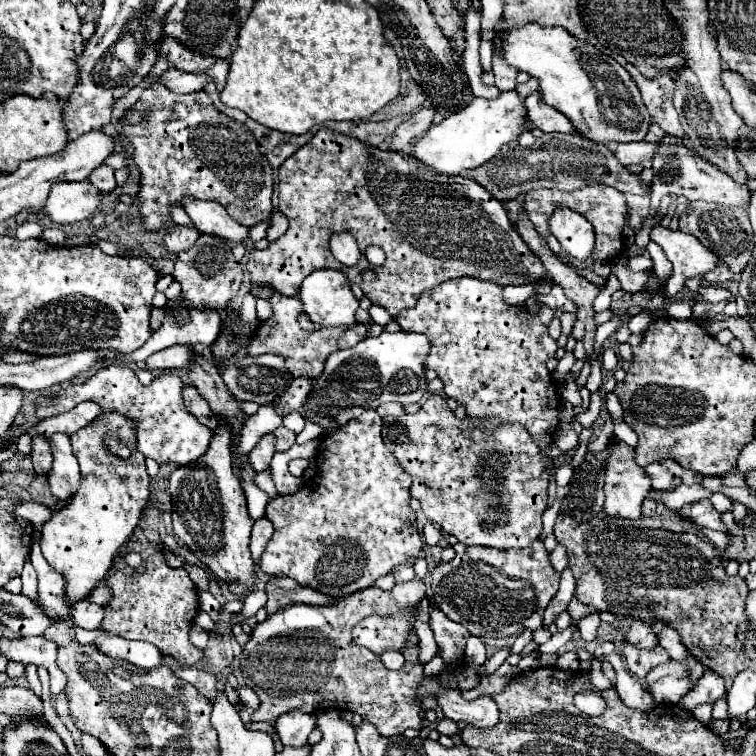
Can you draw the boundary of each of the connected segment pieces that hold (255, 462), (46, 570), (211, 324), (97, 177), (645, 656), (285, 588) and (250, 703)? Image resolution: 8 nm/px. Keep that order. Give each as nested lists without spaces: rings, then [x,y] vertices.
[[[267,435],[257,443],[257,447],[247,457],[249,457],[249,463],[253,465],[255,471],[263,471],[265,467],[269,467],[273,453],[275,453],[275,437]]]
[[[37,541],[31,547],[31,563],[39,575],[39,607],[49,615],[67,614],[69,606],[65,598],[65,577],[45,561]]]
[[[179,295],[177,299],[167,301],[163,311],[165,311],[165,319],[163,319],[163,325],[159,327],[159,331],[155,331],[149,337],[149,341],[143,345],[143,349],[137,349],[131,355],[117,355],[119,361],[123,361],[123,363],[133,363],[133,361],[141,363],[149,355],[153,355],[153,353],[157,353],[157,351],[161,351],[165,347],[171,347],[171,345],[197,345],[197,343],[211,345],[219,335],[219,325],[221,325],[219,313],[209,311],[209,307],[205,307],[205,311],[197,311],[197,307],[189,307],[189,303],[185,303],[183,295]]]
[[[101,165],[101,167],[97,167],[97,169],[91,173],[89,181],[91,181],[99,191],[103,191],[103,193],[115,193],[117,183],[115,183],[113,173],[115,173],[113,167],[109,167],[109,165]]]
[[[623,643],[623,657],[627,661],[627,669],[637,675],[639,679],[643,679],[655,665],[661,665],[665,661],[669,661],[669,655],[665,649],[661,649],[659,645],[651,651],[645,649],[635,649],[629,643]]]
[[[273,577],[267,587],[267,613],[275,613],[287,605],[295,605],[295,603],[307,603],[307,605],[333,605],[337,603],[337,599],[325,599],[325,595],[321,595],[321,591],[313,591],[311,587],[301,587],[297,581],[289,579],[289,577]]]
[[[235,679],[235,685],[231,685],[231,687],[233,687],[233,689],[239,693],[239,697],[241,697],[243,711],[241,711],[239,715],[241,715],[243,723],[249,723],[253,711],[259,707],[259,699],[257,699],[257,695],[253,695],[253,691],[251,691],[249,687],[241,687],[241,685],[237,683],[237,679]]]

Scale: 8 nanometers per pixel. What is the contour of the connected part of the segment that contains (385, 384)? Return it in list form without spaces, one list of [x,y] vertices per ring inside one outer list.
[[[389,333],[367,337],[351,349],[335,351],[325,363],[323,375],[315,381],[313,395],[307,407],[337,417],[339,425],[355,419],[367,409],[377,409],[383,403],[419,403],[427,393],[425,359],[429,353],[429,339],[421,333]]]

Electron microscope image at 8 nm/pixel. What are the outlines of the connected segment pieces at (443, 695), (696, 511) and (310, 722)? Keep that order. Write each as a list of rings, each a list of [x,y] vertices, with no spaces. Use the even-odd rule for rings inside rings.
[[[437,677],[423,679],[419,685],[419,693],[423,695],[437,693],[439,707],[446,717],[455,722],[464,721],[475,727],[487,729],[497,725],[499,719],[499,713],[495,713],[497,703],[489,695],[480,696],[473,701],[465,701],[459,689],[443,689]]]
[[[701,499],[693,505],[685,505],[681,509],[681,515],[687,517],[691,523],[697,523],[699,527],[709,527],[715,531],[727,531],[721,523],[721,513],[717,513],[709,499]]]
[[[289,711],[275,721],[275,731],[283,745],[303,747],[315,727],[315,717],[303,711]]]

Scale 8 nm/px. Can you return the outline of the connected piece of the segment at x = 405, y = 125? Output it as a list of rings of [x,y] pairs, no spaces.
[[[423,107],[423,109],[421,109],[419,113],[415,113],[411,119],[403,121],[403,123],[397,127],[397,131],[395,131],[395,141],[393,141],[391,149],[409,155],[413,141],[419,139],[419,137],[431,127],[433,119],[435,119],[433,107]]]

